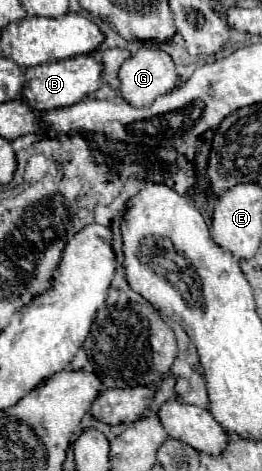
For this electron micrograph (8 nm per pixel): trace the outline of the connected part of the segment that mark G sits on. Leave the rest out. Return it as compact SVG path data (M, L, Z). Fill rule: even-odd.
M139 48L119 70L121 96L133 108L151 106L161 94L169 94L177 86L173 60L163 50Z

